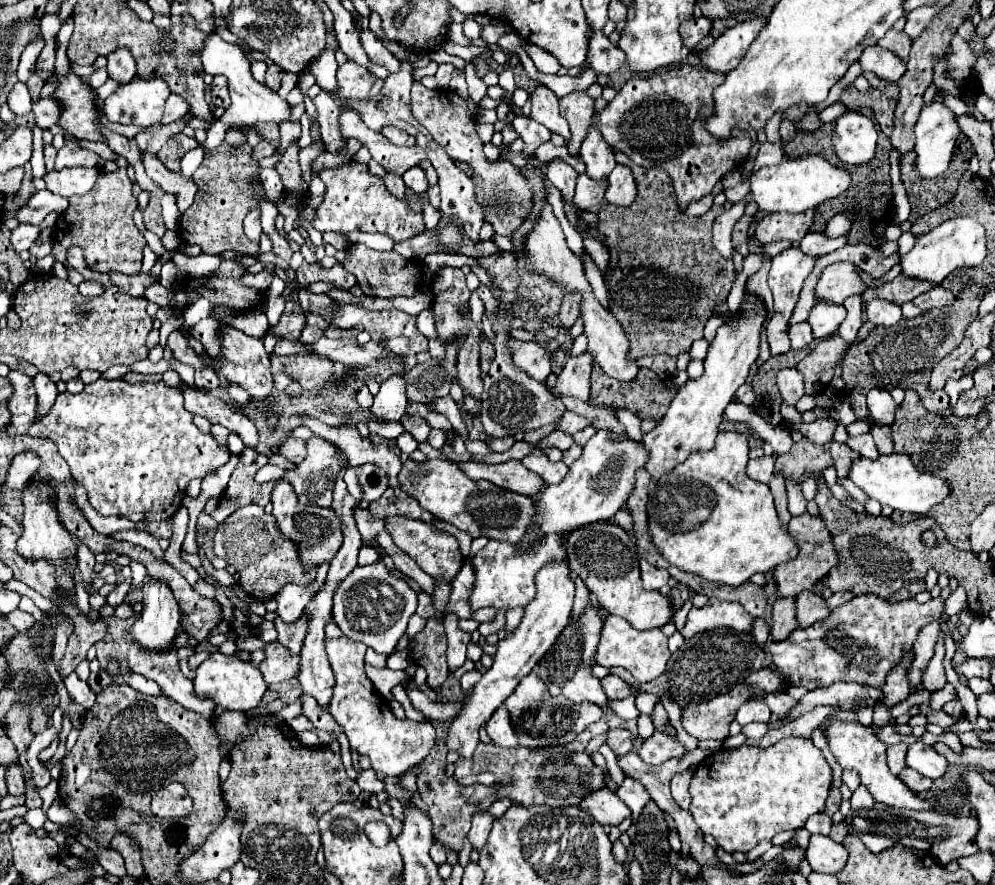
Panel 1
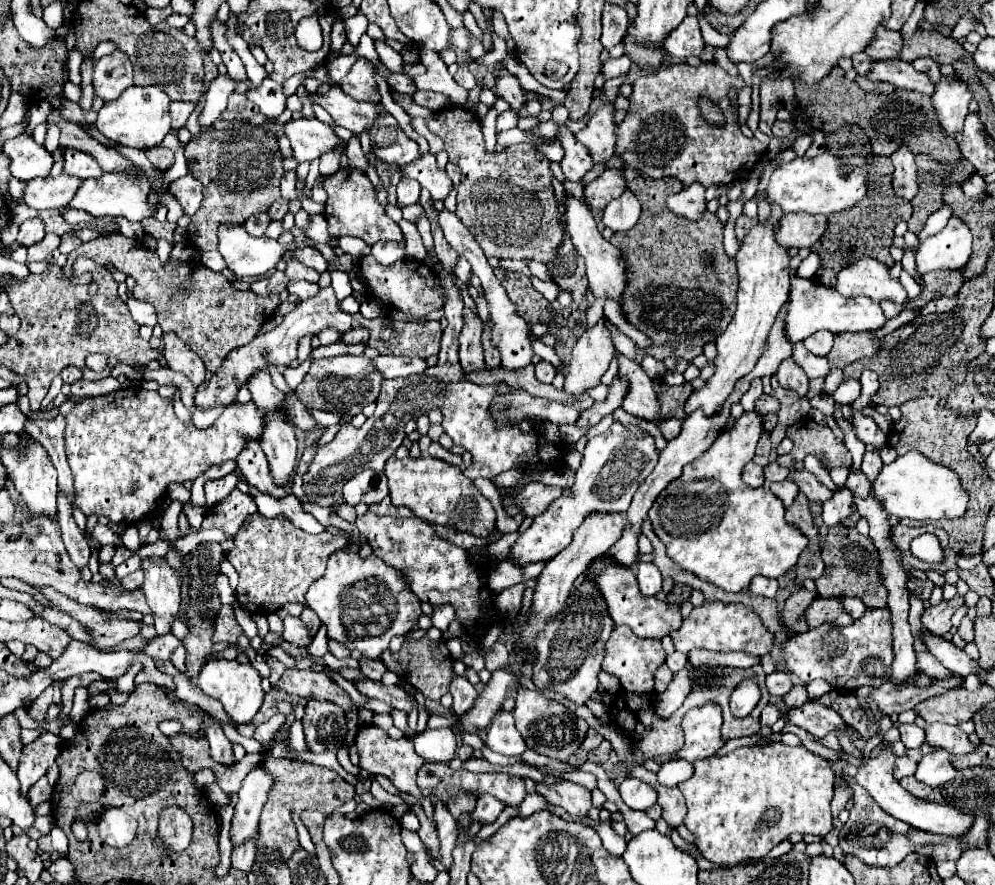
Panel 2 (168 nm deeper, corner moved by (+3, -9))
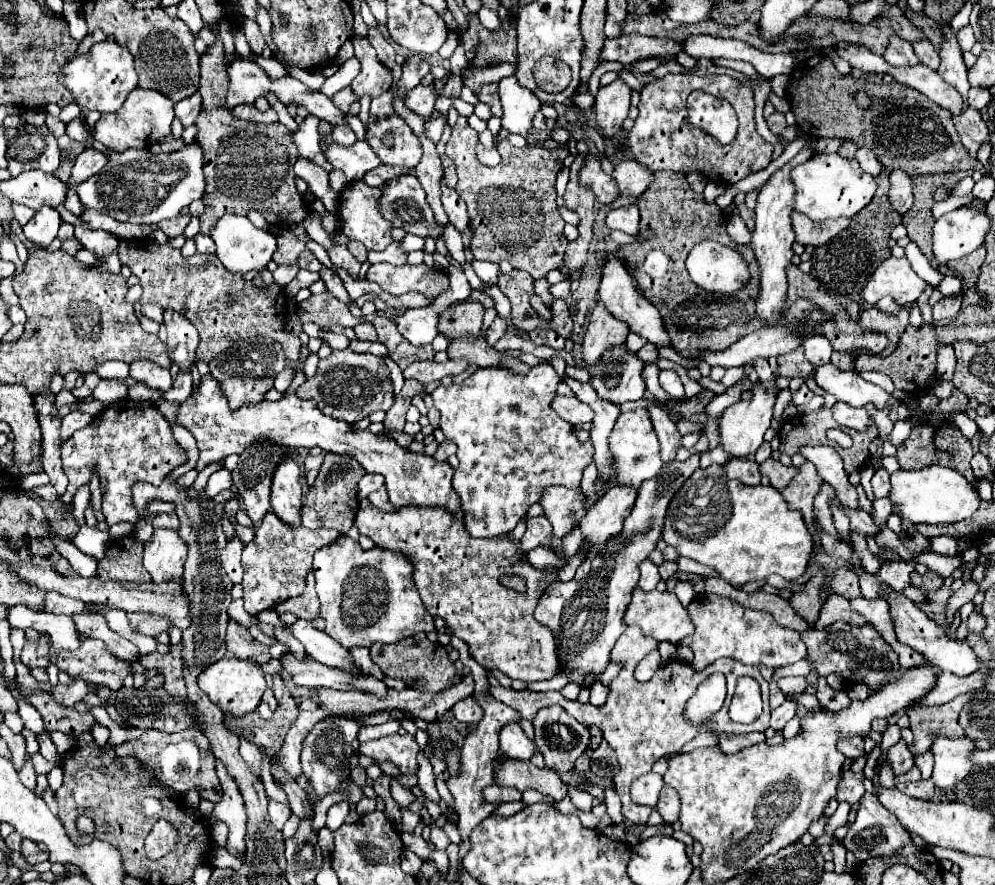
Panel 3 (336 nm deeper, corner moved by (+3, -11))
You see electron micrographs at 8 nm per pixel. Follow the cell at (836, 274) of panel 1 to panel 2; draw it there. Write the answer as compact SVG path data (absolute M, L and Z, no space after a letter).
M859 259L849 267L841 269L837 275L835 291L845 297L865 295L875 303L889 299L893 303L905 303L907 291L899 283L899 279L889 277L889 269L877 259Z

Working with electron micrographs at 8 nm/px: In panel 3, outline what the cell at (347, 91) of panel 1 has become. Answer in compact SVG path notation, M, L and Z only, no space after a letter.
M353 35L351 39L353 47L355 47L355 57L361 63L361 73L353 79L351 89L357 97L369 95L369 97L377 97L385 91L391 89L393 85L393 75L391 71L377 59L375 49L371 47L371 43L367 41L367 37L361 35Z

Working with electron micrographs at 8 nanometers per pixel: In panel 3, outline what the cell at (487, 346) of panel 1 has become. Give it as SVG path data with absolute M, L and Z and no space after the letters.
M495 317L495 321L491 323L491 327L487 329L487 335L485 335L485 339L487 339L487 343L489 345L495 345L497 343L497 339L501 339L503 335L505 335L505 331L507 331L507 321L503 319L503 317Z

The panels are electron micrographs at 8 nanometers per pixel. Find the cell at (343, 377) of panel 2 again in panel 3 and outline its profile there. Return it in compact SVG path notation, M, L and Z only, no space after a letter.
M343 349L343 351L333 351L329 357L319 361L315 377L307 379L297 389L297 397L315 401L321 413L329 417L357 423L375 411L389 411L395 393L385 359L371 353L355 353L351 349Z

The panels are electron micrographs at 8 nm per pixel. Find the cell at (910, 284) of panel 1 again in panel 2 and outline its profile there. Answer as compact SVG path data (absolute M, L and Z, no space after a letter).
M963 269L957 271L933 271L921 277L921 295L913 301L907 301L905 309L919 309L931 299L941 295L957 295L963 285Z

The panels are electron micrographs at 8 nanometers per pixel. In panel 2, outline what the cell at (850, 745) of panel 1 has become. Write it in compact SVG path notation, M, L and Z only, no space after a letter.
M883 751L879 757L875 757L875 763L867 763L863 767L855 767L855 765L845 765L843 773L847 777L853 777L875 801L877 805L881 805L889 815L893 815L899 821L909 823L911 827L923 829L923 831L931 831L931 833L939 833L939 835L963 835L973 821L973 815L965 815L953 807L947 805L939 805L939 803L931 803L925 799L917 799L913 795L909 795L895 779L893 779L893 763L895 763L895 755L891 751Z

